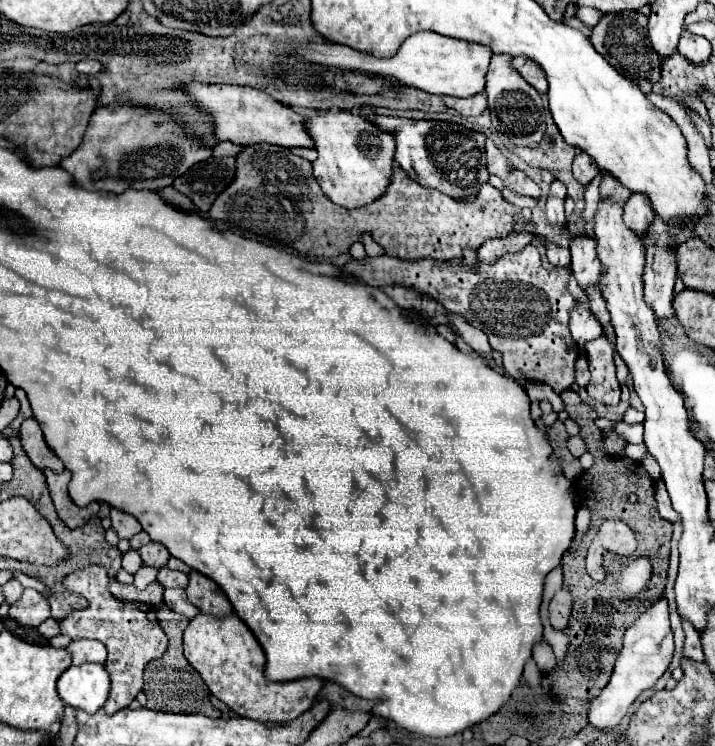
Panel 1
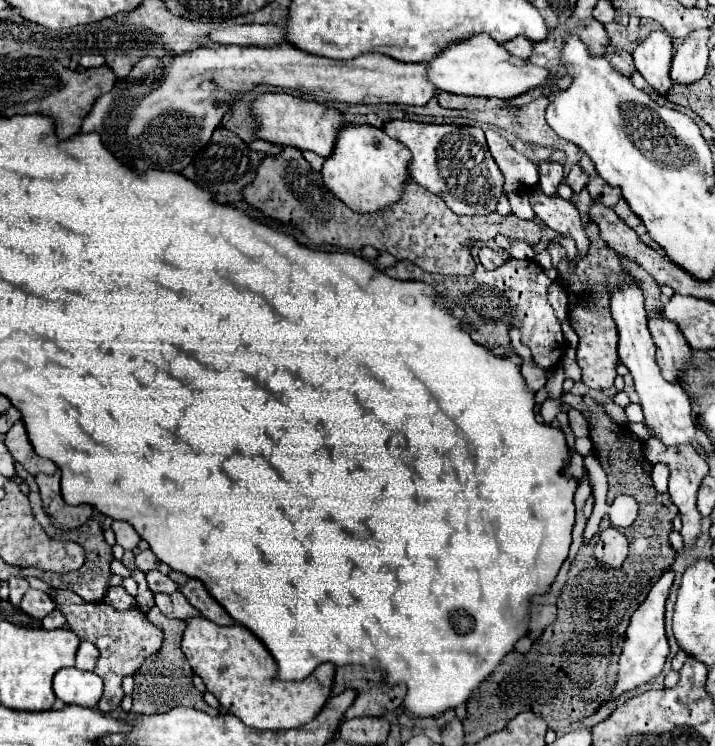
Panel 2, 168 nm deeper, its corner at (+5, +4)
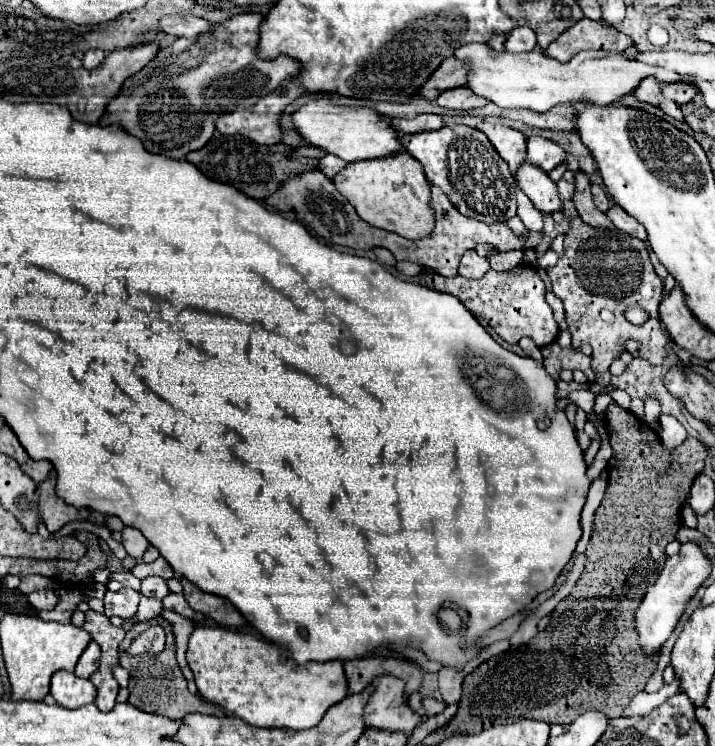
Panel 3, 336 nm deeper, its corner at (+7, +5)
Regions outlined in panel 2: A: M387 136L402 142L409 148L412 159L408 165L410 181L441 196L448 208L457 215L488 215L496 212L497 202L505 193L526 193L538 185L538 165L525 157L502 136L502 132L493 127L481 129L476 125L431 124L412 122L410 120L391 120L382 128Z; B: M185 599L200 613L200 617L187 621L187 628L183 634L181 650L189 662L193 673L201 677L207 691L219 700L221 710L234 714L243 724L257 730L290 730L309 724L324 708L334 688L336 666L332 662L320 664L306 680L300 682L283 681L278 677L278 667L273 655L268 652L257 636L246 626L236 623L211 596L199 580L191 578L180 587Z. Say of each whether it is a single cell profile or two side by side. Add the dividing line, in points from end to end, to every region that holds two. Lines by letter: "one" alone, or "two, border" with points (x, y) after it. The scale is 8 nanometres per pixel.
A: two, border (484, 129), (483, 133), (490, 154), (504, 177), (503, 189), (506, 192)
B: two, border (200, 617), (206, 617), (219, 625), (236, 623)

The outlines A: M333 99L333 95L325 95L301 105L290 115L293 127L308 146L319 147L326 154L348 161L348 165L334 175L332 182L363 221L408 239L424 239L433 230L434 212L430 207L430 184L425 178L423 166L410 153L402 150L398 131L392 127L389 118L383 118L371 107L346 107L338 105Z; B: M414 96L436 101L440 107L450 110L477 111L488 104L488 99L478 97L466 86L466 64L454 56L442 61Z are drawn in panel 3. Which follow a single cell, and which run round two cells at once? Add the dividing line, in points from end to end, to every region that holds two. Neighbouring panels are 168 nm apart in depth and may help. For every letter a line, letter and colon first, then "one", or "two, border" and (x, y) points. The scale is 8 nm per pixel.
A: two, border (401, 150), (399, 149), (384, 156), (362, 158), (348, 162)
B: two, border (465, 86), (446, 88), (436, 100)

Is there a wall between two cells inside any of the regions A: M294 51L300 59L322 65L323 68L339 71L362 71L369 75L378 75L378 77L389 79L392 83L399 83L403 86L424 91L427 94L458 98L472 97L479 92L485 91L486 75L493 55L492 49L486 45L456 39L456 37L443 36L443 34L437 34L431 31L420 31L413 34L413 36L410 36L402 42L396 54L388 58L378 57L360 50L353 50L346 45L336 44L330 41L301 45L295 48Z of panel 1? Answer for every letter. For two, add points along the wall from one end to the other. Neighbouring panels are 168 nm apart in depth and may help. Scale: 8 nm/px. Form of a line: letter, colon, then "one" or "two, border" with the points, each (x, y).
A: one

